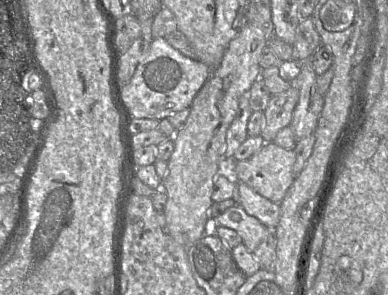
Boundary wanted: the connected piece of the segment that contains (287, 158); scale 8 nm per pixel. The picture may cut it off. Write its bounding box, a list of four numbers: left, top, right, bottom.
[235,142,295,203]

